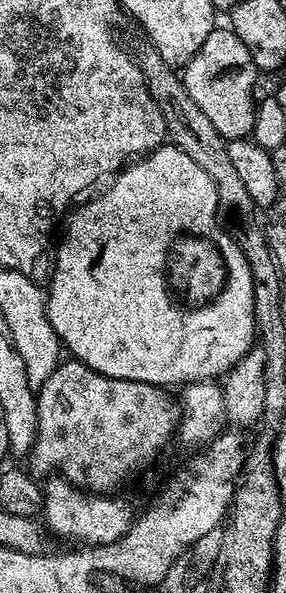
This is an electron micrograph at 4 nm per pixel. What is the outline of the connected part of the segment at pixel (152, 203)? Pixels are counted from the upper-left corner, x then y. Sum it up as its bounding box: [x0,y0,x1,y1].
[46,144,256,388]

